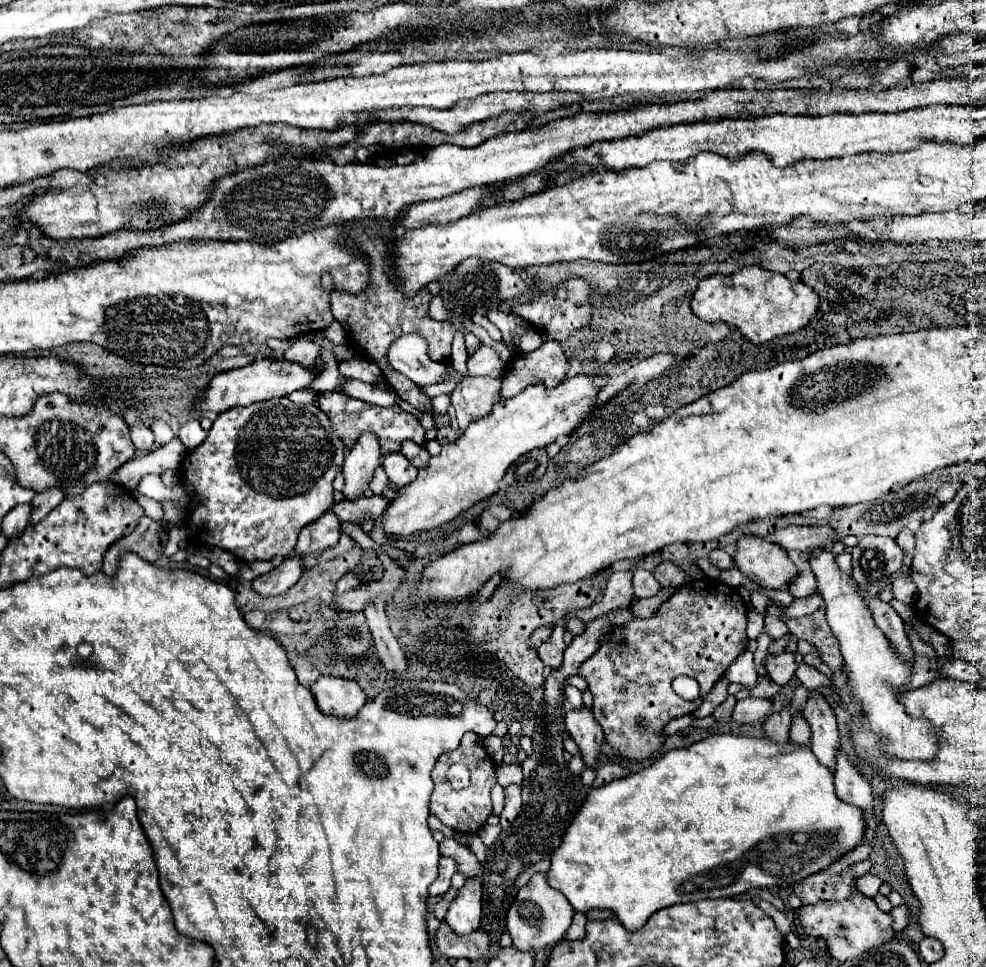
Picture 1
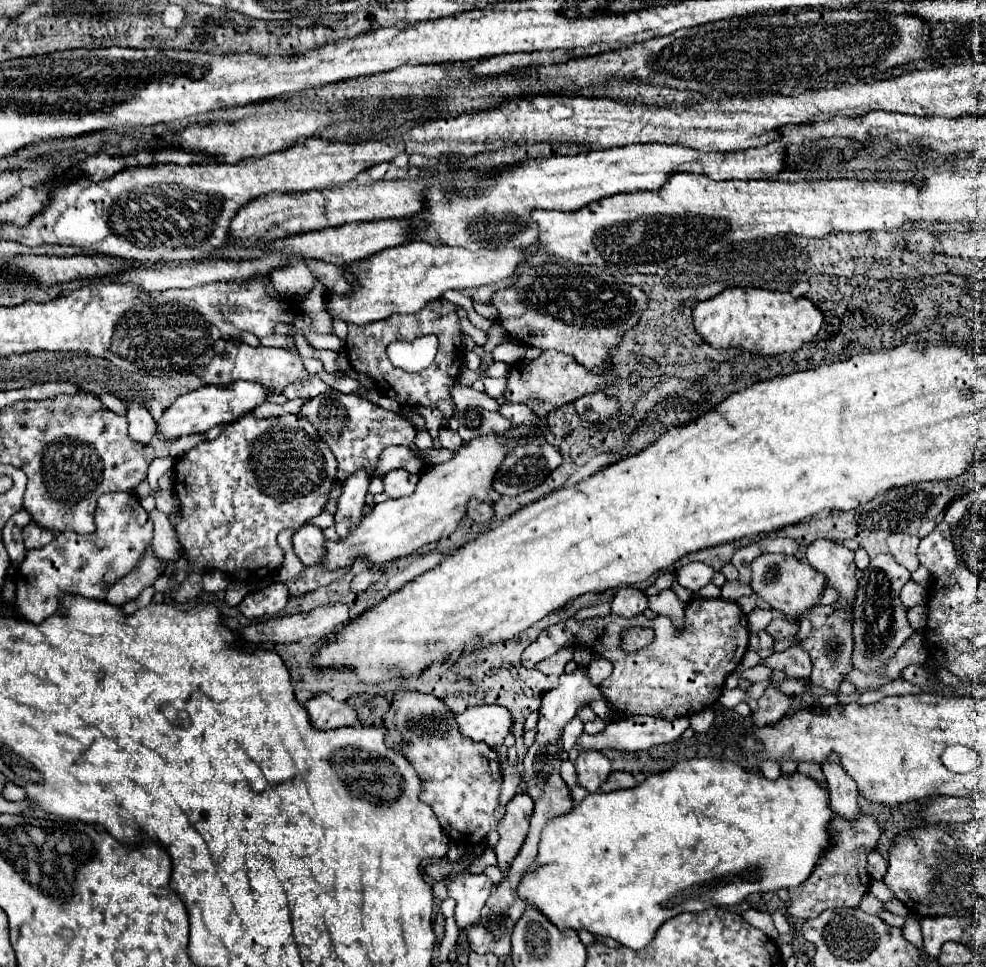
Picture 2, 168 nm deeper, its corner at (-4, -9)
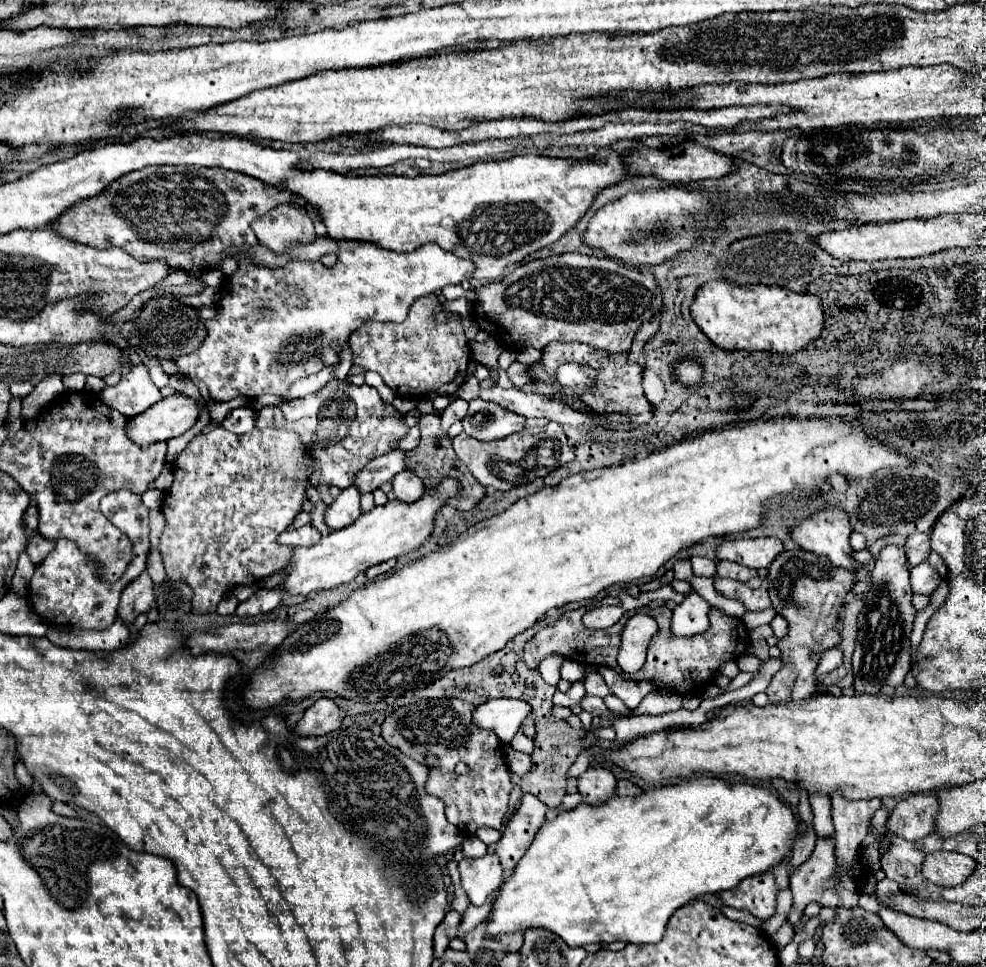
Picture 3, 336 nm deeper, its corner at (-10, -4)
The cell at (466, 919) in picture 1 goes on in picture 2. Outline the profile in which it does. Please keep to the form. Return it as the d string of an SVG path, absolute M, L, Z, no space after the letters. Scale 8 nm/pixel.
M457 874L445 876L445 886L449 896L457 902L455 920L461 930L479 922L479 912L485 906L489 892L493 888L491 878L485 874Z

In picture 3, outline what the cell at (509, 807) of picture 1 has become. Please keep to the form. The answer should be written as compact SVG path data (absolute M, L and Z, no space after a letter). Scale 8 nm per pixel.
M525 793L519 807L509 817L503 835L497 843L497 857L501 859L503 869L511 871L517 861L523 857L531 845L537 829L545 823L547 805L541 803L535 795Z

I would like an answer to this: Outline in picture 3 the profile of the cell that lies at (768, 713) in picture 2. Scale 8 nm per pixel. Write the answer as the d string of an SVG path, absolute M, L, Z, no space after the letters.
M799 549L779 553L771 561L765 579L773 607L789 623L787 637L777 643L785 665L773 675L765 693L769 695L771 703L807 699L817 689L815 667L819 665L821 651L835 647L841 639L839 633L833 631L833 627L837 623L839 609L843 607L843 599L855 583L855 573L847 569L837 569L829 565L825 557L821 559L809 551Z

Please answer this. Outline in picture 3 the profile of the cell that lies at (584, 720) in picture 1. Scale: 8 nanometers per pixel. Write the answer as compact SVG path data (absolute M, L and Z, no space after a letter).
M591 765L581 777L579 777L579 793L583 795L581 801L599 805L607 801L615 793L615 775L611 769L605 769L601 765Z

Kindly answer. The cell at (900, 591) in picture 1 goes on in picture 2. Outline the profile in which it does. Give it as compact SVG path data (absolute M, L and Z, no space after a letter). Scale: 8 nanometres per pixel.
M909 580L909 582L903 586L903 590L901 590L901 602L903 602L907 608L917 606L917 604L925 604L925 602L927 602L927 590L925 590L921 584Z

